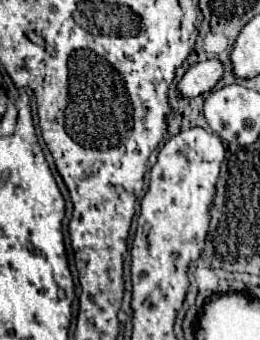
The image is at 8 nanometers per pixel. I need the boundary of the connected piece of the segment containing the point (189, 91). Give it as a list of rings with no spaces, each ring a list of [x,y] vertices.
[[[206,59],[196,63],[194,67],[190,67],[182,81],[178,83],[178,89],[182,93],[182,97],[196,97],[202,93],[208,93],[210,89],[214,89],[214,85],[222,79],[224,75],[224,65],[220,59]]]

